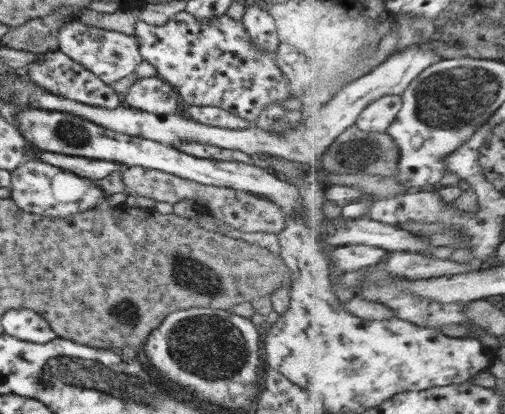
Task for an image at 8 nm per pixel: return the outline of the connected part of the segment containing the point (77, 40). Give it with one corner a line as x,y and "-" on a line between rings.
69,21
59,29
58,50
67,54
70,59
93,72
107,85
122,80
124,76
135,72
136,66
143,61
137,38
113,30
101,29
80,21

